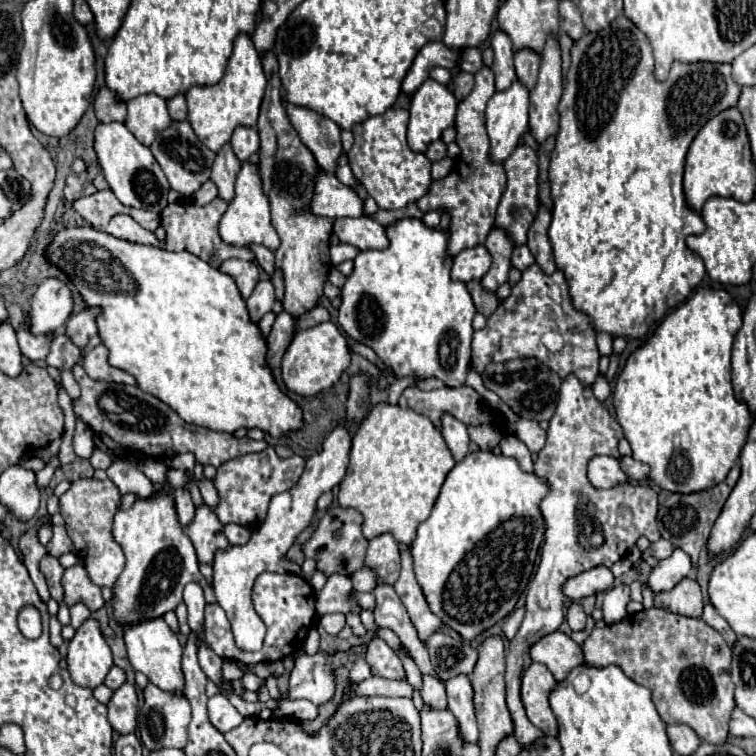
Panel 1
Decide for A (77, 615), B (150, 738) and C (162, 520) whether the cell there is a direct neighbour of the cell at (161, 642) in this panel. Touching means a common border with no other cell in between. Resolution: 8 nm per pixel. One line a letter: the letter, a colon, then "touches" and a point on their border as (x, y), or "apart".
A: apart
B: touches (163, 688)
C: touches (142, 620)

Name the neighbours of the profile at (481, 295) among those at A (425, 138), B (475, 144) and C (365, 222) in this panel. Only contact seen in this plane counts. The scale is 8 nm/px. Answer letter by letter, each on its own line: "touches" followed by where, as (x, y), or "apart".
A: apart
B: apart
C: apart

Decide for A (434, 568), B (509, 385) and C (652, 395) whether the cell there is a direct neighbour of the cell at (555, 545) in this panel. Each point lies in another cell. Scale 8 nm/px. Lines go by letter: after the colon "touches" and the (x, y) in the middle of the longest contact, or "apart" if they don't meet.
A: touches (540, 508)
B: touches (557, 399)
C: touches (620, 426)

